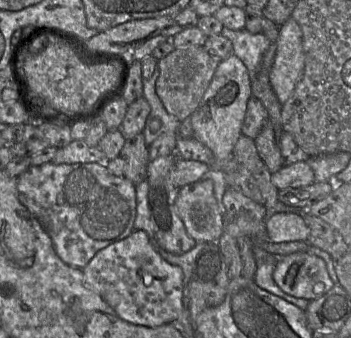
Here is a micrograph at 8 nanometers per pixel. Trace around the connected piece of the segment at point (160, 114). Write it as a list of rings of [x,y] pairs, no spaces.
[[[156,67],[155,71],[153,72],[152,76],[149,79],[147,80],[143,79],[143,96],[150,105],[150,113],[147,118],[146,125],[142,134],[144,135],[145,143],[148,146],[159,136],[159,134],[163,133],[175,134],[177,141],[177,130],[180,124],[180,121],[176,117],[174,117],[174,115],[171,115],[166,111],[160,98],[156,94],[155,83],[158,76],[159,76],[159,69],[158,67]]]

